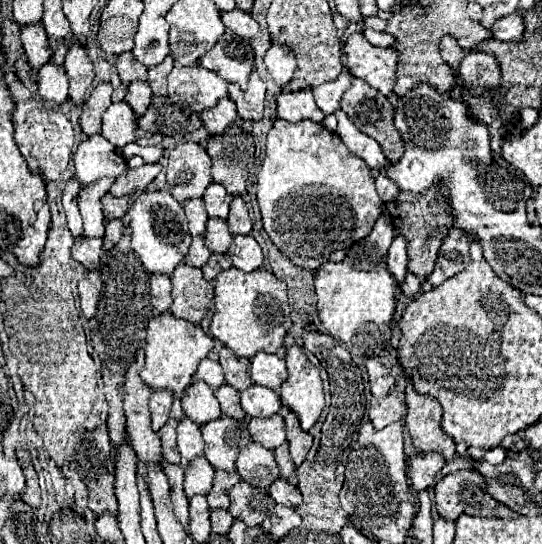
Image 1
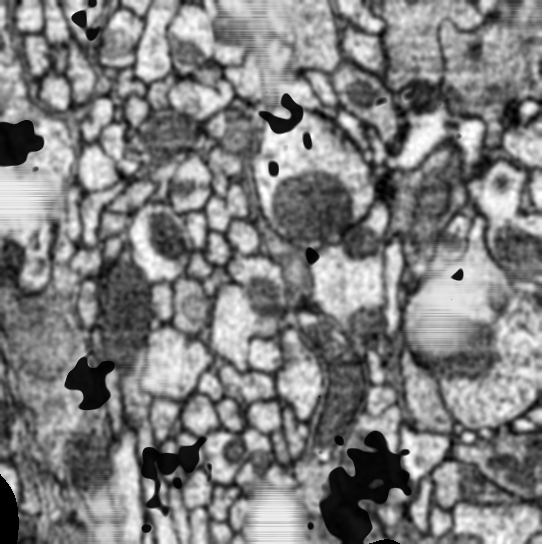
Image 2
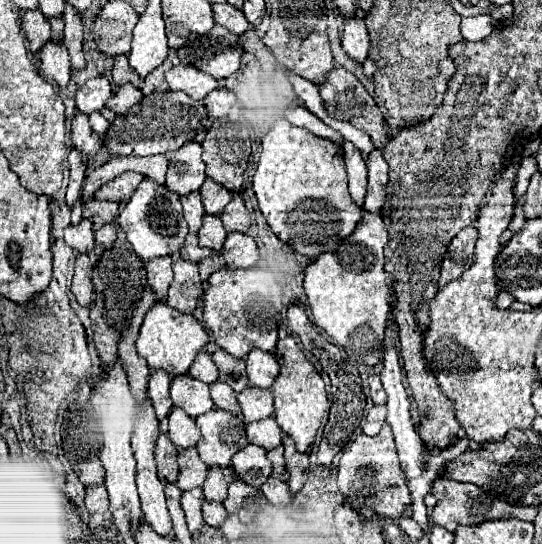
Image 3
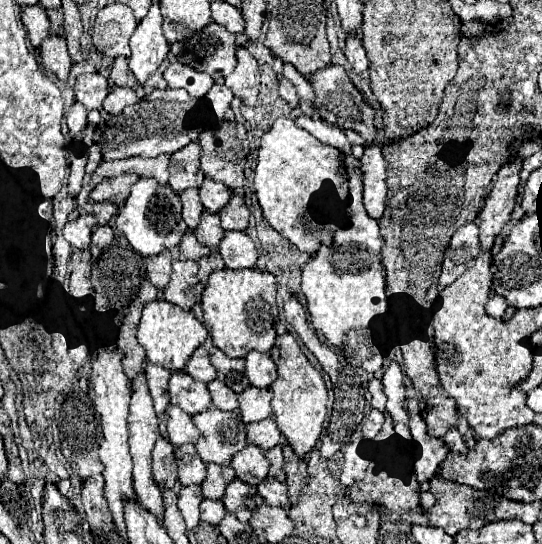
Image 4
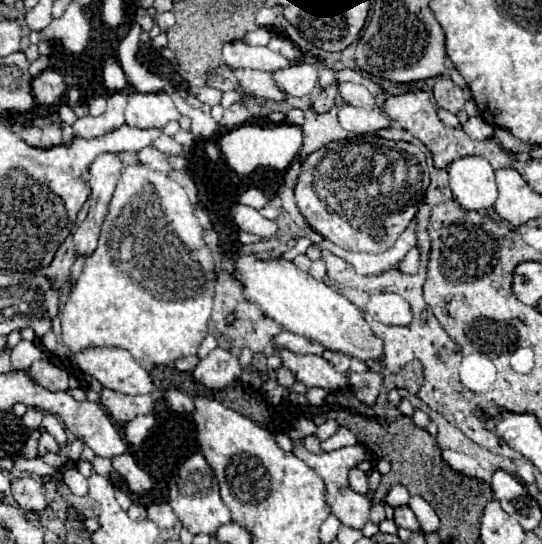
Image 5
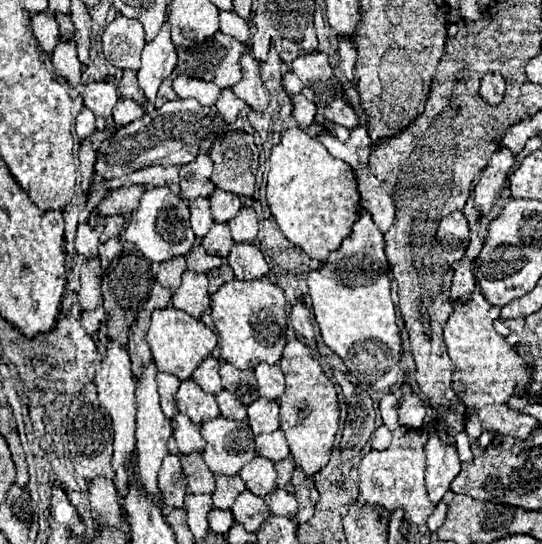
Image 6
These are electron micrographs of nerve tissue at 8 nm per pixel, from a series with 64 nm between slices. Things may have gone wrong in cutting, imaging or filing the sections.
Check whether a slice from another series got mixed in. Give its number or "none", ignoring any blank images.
5

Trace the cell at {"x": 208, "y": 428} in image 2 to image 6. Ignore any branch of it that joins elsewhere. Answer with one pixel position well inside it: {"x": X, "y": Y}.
{"x": 199, "y": 407}

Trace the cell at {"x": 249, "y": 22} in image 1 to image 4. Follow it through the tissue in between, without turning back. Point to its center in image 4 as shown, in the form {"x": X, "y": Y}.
{"x": 224, "y": 14}

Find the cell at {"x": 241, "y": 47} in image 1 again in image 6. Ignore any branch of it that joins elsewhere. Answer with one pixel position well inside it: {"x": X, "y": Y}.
{"x": 218, "y": 61}

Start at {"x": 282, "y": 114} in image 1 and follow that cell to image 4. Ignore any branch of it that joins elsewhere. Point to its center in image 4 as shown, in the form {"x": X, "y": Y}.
{"x": 320, "y": 130}

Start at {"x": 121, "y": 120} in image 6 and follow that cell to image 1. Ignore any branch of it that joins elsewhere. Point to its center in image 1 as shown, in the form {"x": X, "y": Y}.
{"x": 139, "y": 94}

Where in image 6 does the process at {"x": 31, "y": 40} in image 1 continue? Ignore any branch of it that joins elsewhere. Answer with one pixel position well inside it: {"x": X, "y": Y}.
{"x": 46, "y": 31}

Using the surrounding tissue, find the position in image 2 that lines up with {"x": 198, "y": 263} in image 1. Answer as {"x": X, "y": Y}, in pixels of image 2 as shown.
{"x": 200, "y": 278}

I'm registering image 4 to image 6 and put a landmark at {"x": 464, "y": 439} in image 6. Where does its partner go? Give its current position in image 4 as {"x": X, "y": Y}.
{"x": 453, "y": 427}

